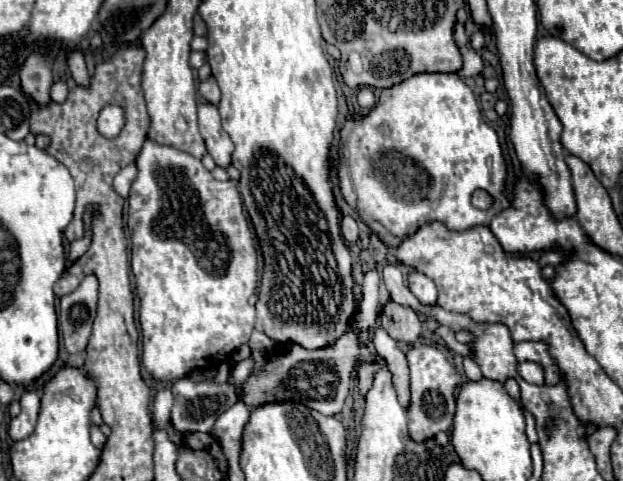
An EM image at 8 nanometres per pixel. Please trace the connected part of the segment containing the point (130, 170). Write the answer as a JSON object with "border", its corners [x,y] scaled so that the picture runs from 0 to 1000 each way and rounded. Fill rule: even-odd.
{"border":[[[209,339],[199,351],[193,351],[193,360],[183,368],[183,393],[186,393],[186,401],[193,401],[196,410],[205,410],[209,385],[212,385],[212,376],[215,376],[218,364],[222,364],[218,339]]]}

